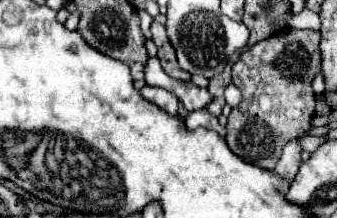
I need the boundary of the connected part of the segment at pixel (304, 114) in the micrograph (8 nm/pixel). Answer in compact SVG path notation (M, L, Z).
M280 29L278 33L274 33L272 37L252 45L250 49L246 49L244 53L240 53L240 59L234 63L232 67L232 83L242 91L242 101L240 105L232 107L232 113L228 117L228 135L226 135L226 143L230 145L230 149L244 159L246 163L254 163L262 169L274 169L280 155L282 155L282 147L302 135L312 121L314 115L314 91L312 91L312 79L316 77L316 73L320 73L320 33L318 31L298 31L298 29Z

